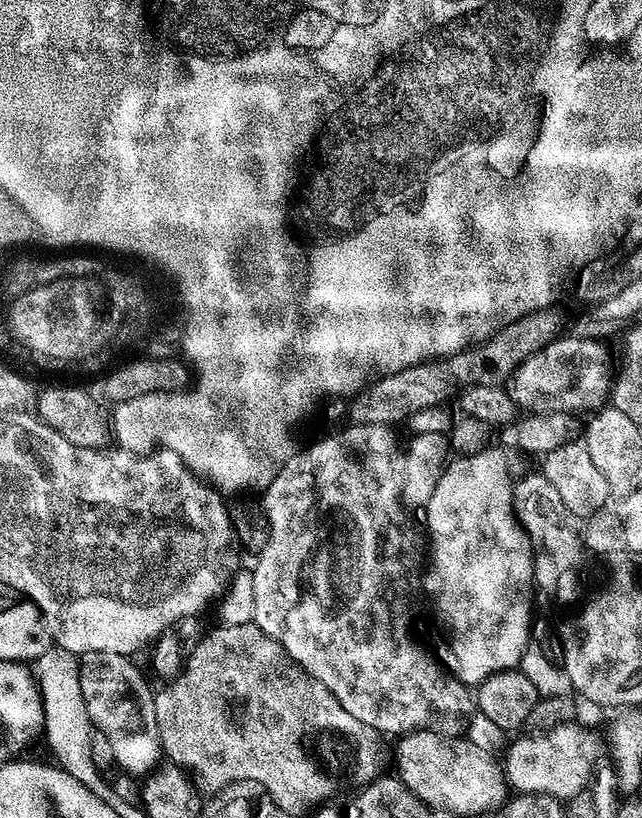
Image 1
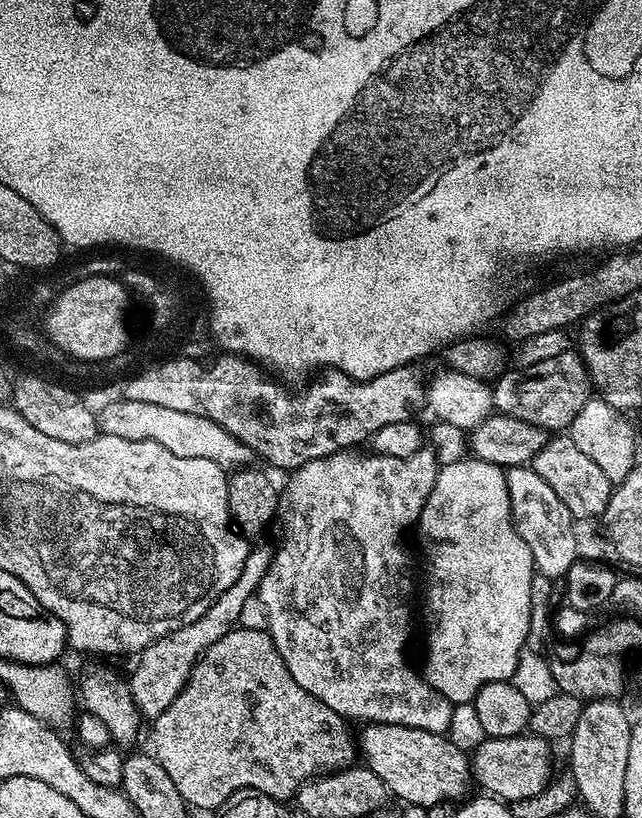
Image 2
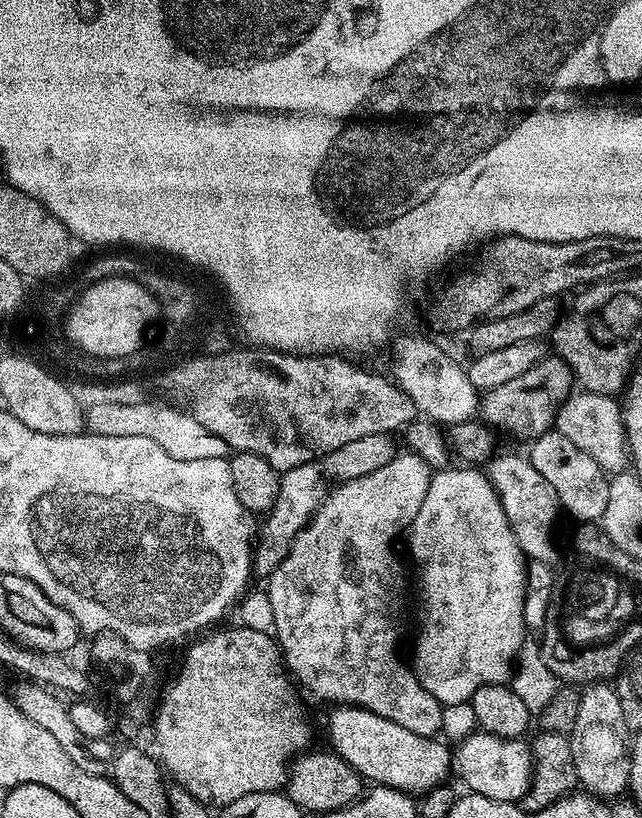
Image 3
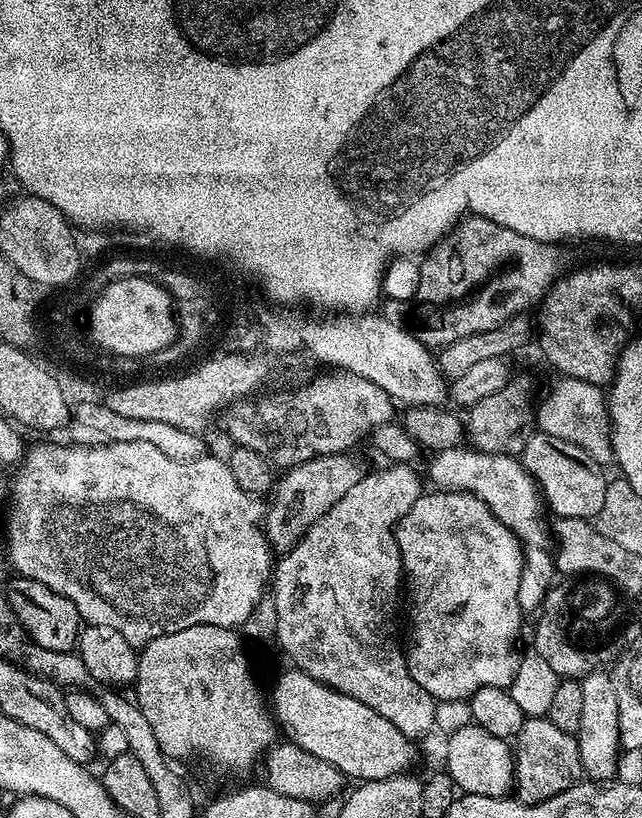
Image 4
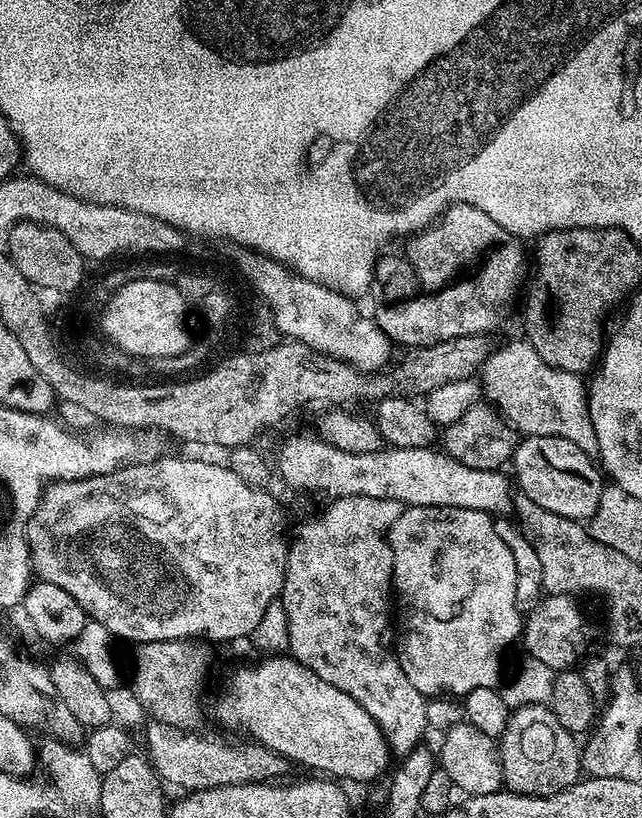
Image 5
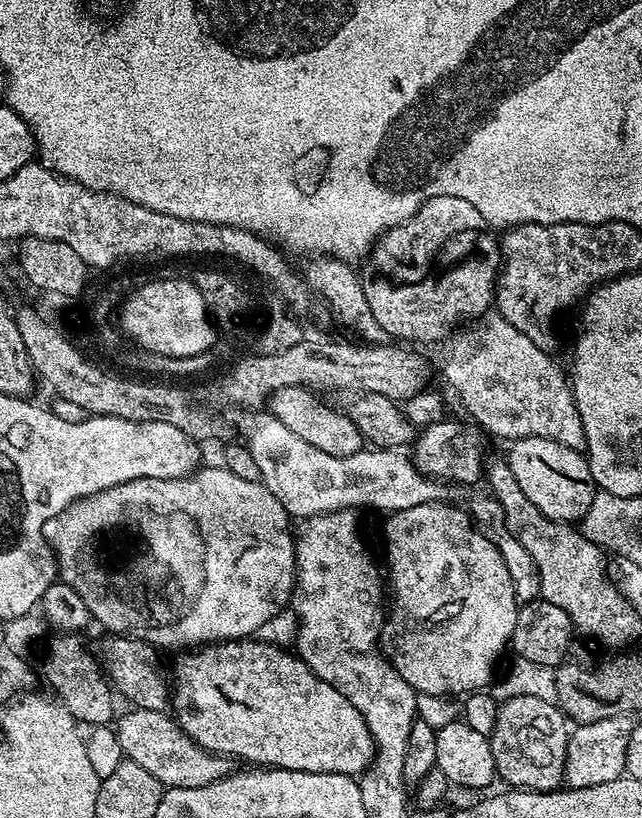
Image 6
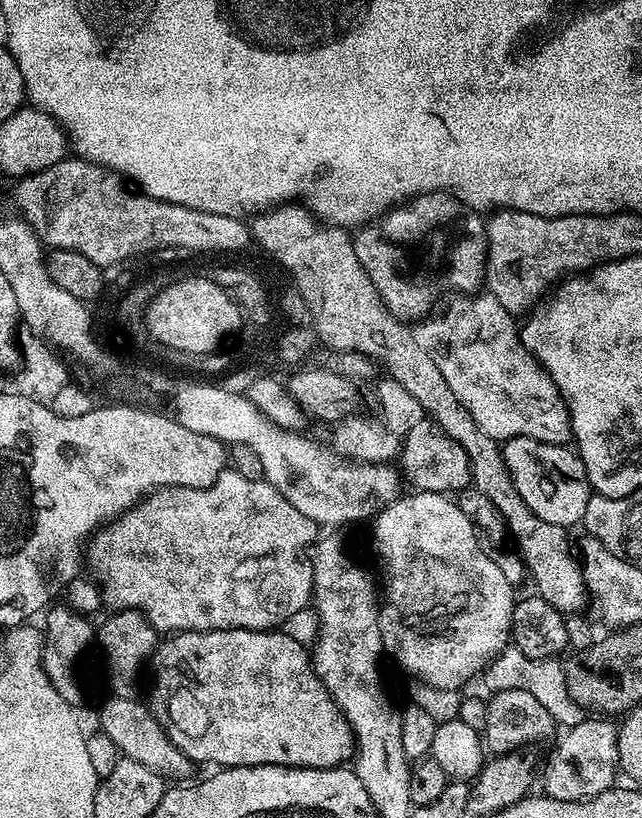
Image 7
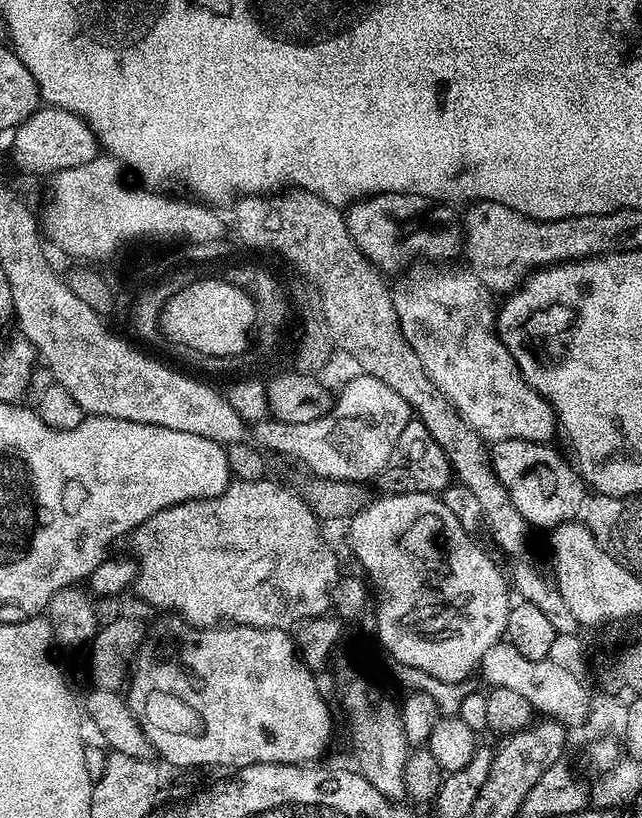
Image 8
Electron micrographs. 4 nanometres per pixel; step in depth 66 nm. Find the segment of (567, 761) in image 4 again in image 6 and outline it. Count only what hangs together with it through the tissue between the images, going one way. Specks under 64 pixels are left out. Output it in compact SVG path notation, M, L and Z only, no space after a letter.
M513 694L509 700L501 699L496 709L496 725L487 737L496 767L495 775L504 779L509 789L531 792L553 792L563 785L566 762L566 746L570 735L567 717L558 704L536 696Z

